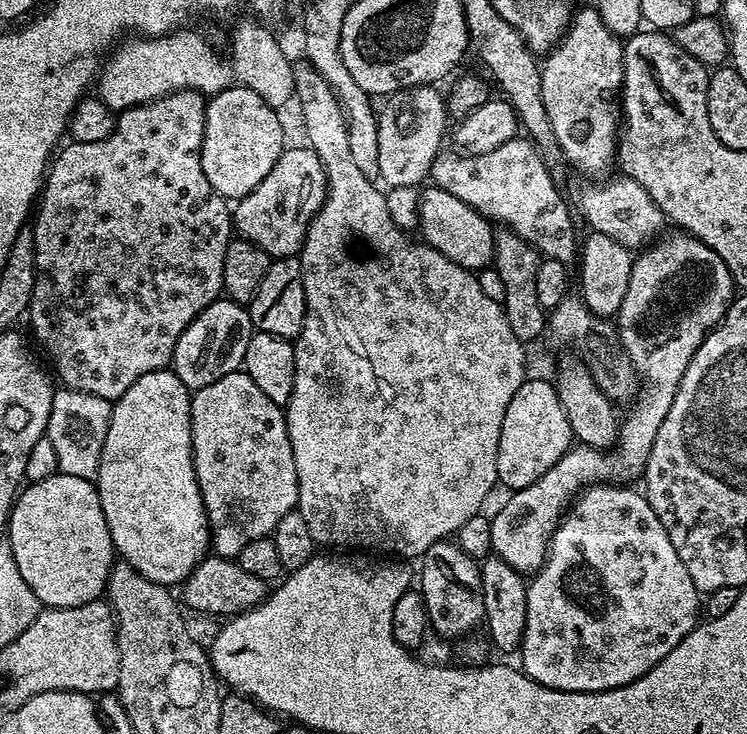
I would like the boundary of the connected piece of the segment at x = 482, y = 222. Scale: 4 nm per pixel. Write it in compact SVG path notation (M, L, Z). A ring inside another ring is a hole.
M435 186L425 187L424 190L420 196L420 205L416 208L417 214L420 215L423 243L438 250L438 254L450 258L450 262L462 266L470 273L479 273L479 268L484 268L487 264L489 267L496 259L496 232L493 221L478 214L478 210L466 206L462 198L446 194L446 190Z

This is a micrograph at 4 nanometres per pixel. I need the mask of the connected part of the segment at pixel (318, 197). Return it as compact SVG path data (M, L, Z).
M285 147L270 174L266 174L250 194L235 201L231 209L235 235L257 244L269 258L299 257L300 245L304 243L310 222L320 213L320 207L328 197L328 179L323 162L311 147L303 147Z

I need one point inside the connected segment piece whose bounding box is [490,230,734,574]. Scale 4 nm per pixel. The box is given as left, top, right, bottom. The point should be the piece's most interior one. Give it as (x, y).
(679, 290)

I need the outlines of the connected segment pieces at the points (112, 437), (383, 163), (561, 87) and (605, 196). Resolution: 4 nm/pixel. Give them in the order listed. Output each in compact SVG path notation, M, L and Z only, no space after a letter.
M175 371L142 374L142 378L112 405L109 429L94 479L115 555L138 570L142 578L165 586L183 585L184 579L210 552L208 515L200 483L196 481L196 463L192 460L191 402L192 392L176 377Z
M419 84L413 88L401 88L383 101L384 109L379 109L377 122L378 180L381 185L412 188L415 184L423 185L429 179L433 159L440 155L440 143L446 140L449 131L448 105L438 89L430 84Z
M588 6L581 12L579 9L569 20L559 44L543 57L539 67L543 105L546 106L551 129L554 130L569 165L585 172L588 178L600 178L608 174L603 172L614 168L618 160L618 125L622 120L622 112L617 104L624 87L624 45L621 37L615 36L606 22L602 22L595 7Z
M627 178L619 179L588 182L580 192L580 212L591 231L606 234L606 238L614 238L614 242L629 250L640 250L645 247L647 236L655 237L665 231L666 217L641 184Z

